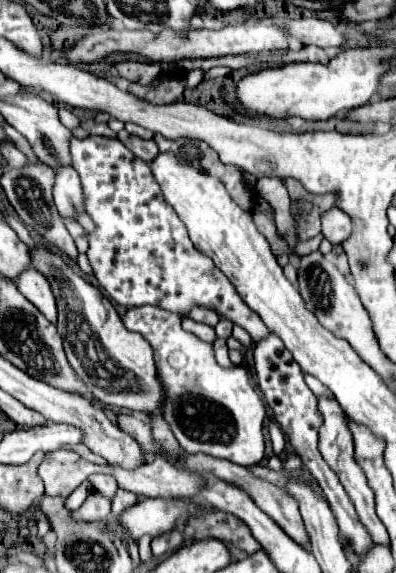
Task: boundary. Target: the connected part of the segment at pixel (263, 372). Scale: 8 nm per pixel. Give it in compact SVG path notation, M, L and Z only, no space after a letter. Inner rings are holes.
M270 334L268 338L260 340L260 344L256 344L256 348L254 348L254 370L256 370L258 388L260 388L266 404L268 404L268 408L272 408L272 414L274 414L276 422L280 424L280 430L286 434L290 448L300 456L304 466L310 468L312 476L320 482L324 496L326 496L326 500L328 500L328 504L336 516L336 522L340 526L342 538L346 542L350 542L354 552L366 554L372 546L372 540L370 540L366 528L360 524L356 510L352 508L352 502L348 500L348 494L344 492L344 488L340 488L340 480L336 480L336 474L332 472L332 468L328 468L326 460L318 452L318 428L324 422L320 416L320 410L318 410L318 398L306 386L300 366L296 364L292 354L286 350L282 340L276 338L276 334Z

